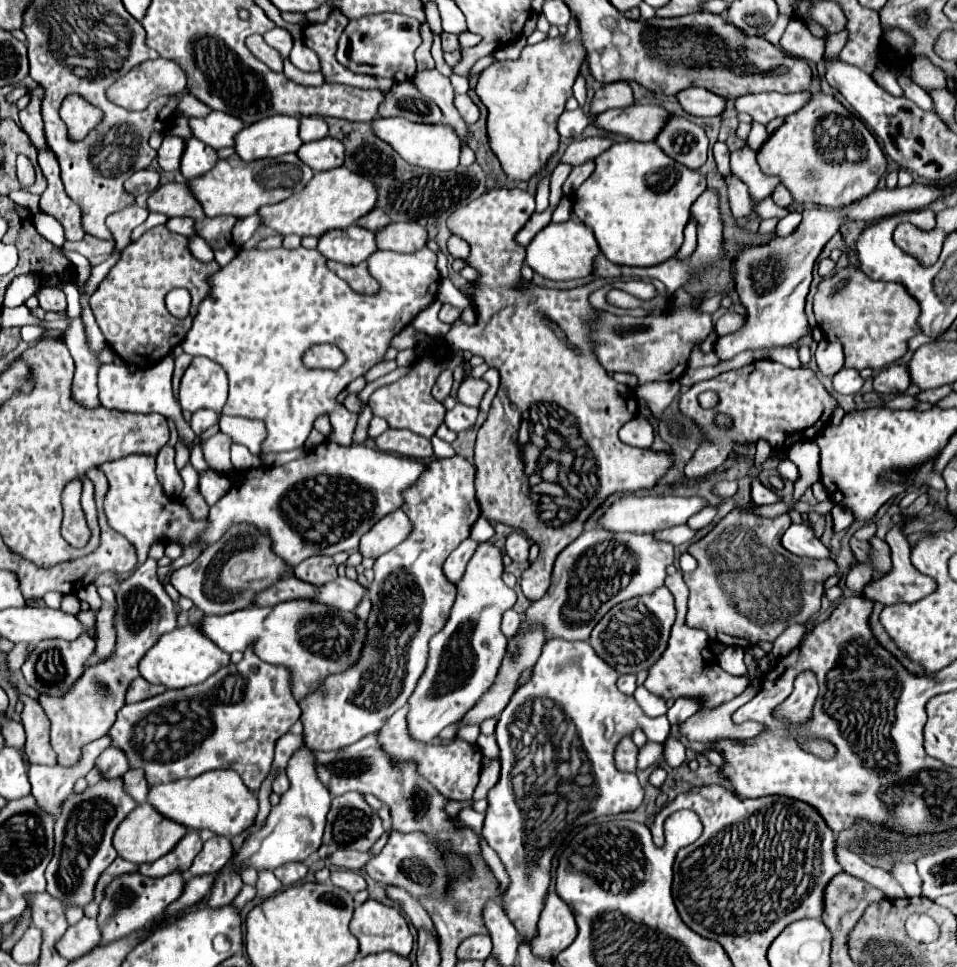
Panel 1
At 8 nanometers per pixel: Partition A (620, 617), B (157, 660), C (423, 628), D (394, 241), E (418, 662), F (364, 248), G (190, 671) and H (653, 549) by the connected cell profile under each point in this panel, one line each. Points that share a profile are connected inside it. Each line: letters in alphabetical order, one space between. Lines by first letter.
A
B G
C E
D
F
H

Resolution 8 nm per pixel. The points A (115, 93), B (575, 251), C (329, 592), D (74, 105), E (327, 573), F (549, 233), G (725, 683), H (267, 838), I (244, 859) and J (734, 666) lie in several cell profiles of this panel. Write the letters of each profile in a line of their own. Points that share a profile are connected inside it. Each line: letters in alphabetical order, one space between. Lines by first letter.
A
B F
C
D
E
G
H I
J

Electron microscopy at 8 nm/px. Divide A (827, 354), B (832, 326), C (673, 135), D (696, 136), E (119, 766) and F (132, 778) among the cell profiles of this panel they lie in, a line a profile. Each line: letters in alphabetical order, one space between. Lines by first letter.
A
B
C D
E
F

